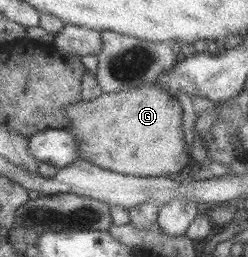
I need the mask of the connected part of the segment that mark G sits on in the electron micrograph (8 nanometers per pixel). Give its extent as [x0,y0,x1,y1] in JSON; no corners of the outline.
[63,83,190,177]

